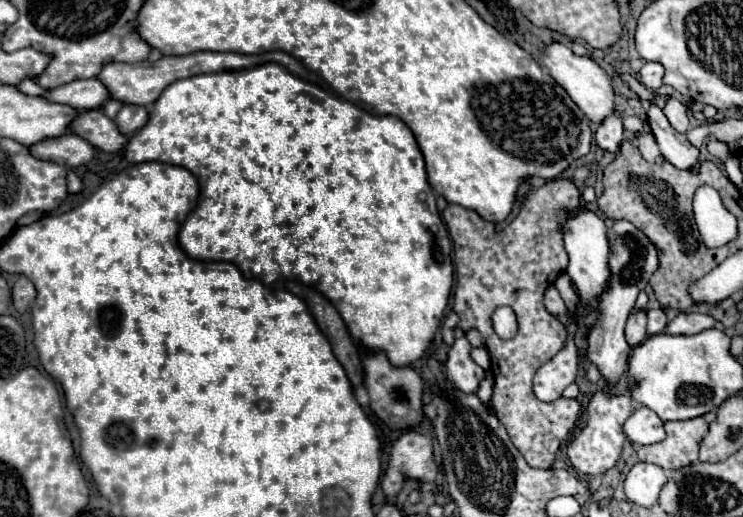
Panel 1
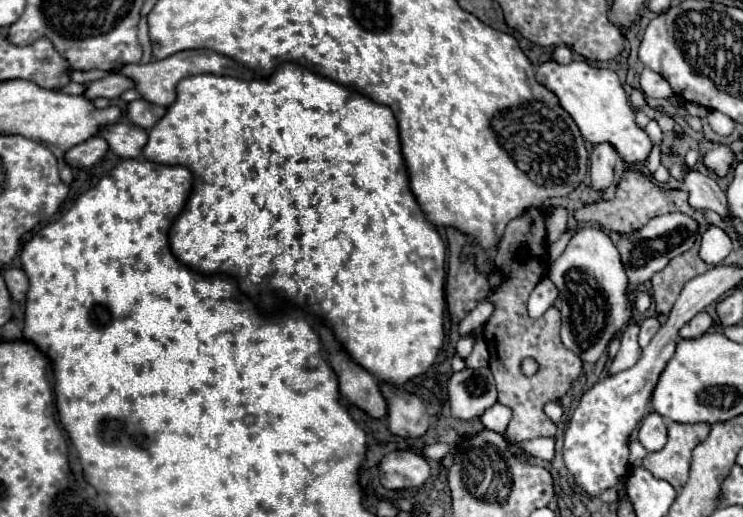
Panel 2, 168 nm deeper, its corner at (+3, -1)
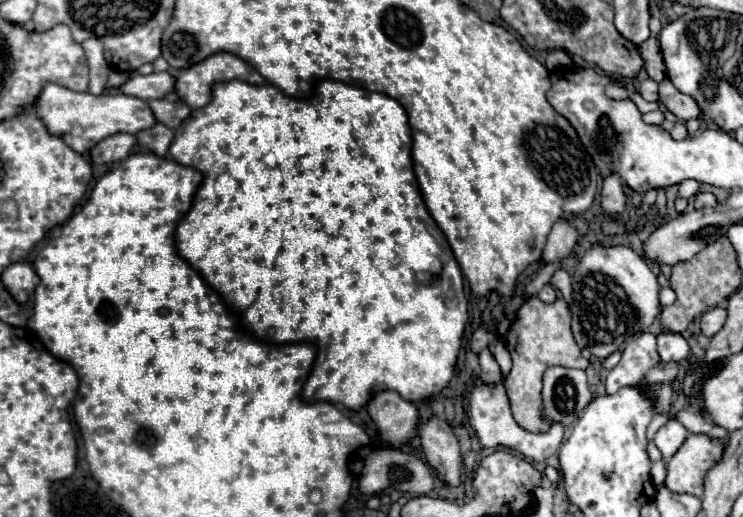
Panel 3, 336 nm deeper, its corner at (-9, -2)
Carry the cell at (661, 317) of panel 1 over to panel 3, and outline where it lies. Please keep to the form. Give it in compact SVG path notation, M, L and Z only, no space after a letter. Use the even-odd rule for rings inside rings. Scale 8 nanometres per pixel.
M662 331L656 339L658 339L658 353L660 353L662 361L676 361L676 363L680 363L682 359L690 357L688 341L680 333Z

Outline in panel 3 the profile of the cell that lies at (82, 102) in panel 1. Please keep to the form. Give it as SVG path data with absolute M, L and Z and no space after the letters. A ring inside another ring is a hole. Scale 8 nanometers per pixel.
M132 71L128 81L118 87L120 93L132 95L132 97L138 97L144 101L160 99L166 93L170 93L172 89L174 89L174 75L168 71L166 73L150 73L150 75L140 75L140 73Z

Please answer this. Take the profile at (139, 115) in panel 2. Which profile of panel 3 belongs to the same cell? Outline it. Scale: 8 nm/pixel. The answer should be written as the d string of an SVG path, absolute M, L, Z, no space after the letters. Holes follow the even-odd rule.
M166 99L150 101L150 109L152 109L156 121L164 123L170 129L176 129L188 117L188 113L192 111L188 105L184 105L180 101L176 103L176 101L166 101Z

